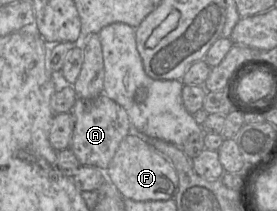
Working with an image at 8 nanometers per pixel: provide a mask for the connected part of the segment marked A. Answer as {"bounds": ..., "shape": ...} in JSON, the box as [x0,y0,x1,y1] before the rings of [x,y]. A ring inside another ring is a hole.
{"bounds":[69,93,133,172],"shape":[[[101,93],[91,100],[77,98],[71,113],[75,117],[75,127],[69,148],[80,165],[93,166],[104,172],[121,141],[133,131],[127,112],[114,100]]]}

